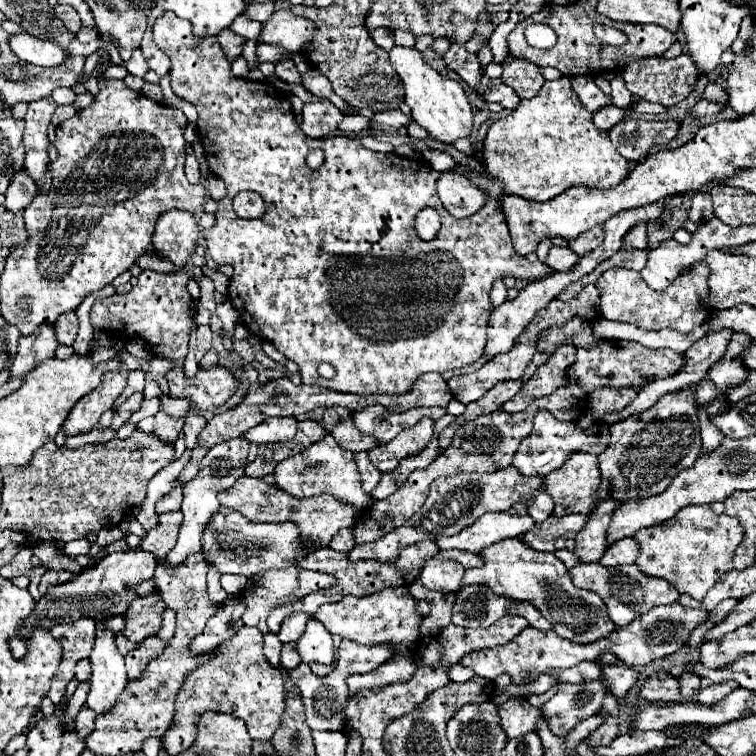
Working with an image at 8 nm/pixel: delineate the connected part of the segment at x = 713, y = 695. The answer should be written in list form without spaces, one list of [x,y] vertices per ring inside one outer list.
[[[733,680],[719,682],[719,684],[711,684],[711,686],[707,686],[707,688],[701,688],[701,690],[699,690],[697,700],[699,700],[701,704],[711,706],[711,704],[715,704],[715,702],[723,700],[723,698],[725,698],[727,694],[731,694],[735,688],[739,688],[739,686],[737,686],[737,682],[733,682]]]

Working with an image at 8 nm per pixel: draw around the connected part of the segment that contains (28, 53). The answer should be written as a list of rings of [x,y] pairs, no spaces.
[[[27,32],[11,36],[9,46],[19,56],[19,60],[35,64],[35,66],[53,68],[53,66],[61,66],[61,62],[65,62],[69,58],[67,52],[61,46],[57,46],[55,42],[35,38],[35,36],[27,34]]]

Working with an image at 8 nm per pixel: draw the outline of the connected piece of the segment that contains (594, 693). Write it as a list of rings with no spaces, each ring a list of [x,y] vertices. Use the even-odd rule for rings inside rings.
[[[601,680],[585,684],[559,684],[557,694],[541,706],[541,714],[555,736],[569,734],[575,722],[589,718],[601,710],[607,688]],[[561,726],[561,732],[559,732]]]

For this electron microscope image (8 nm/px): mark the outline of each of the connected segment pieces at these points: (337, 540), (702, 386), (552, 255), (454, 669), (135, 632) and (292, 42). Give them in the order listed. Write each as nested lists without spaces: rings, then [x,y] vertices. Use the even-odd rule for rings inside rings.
[[[345,528],[333,536],[333,542],[329,542],[329,548],[337,552],[349,552],[355,546],[355,534],[353,528]]]
[[[705,378],[705,380],[701,380],[701,382],[695,386],[695,396],[697,396],[697,404],[699,404],[699,406],[703,406],[705,402],[715,400],[717,390],[715,390],[713,382],[711,382],[709,378]]]
[[[553,246],[553,250],[547,256],[547,264],[557,272],[569,272],[579,262],[579,256],[571,248]]]
[[[456,664],[449,669],[449,678],[455,680],[455,682],[465,682],[465,680],[471,680],[475,676],[475,672],[463,665]]]
[[[159,594],[135,598],[127,610],[127,628],[123,636],[133,642],[143,642],[145,638],[155,636],[163,626],[165,608],[167,606]]]
[[[277,10],[267,22],[263,22],[259,42],[277,44],[291,52],[299,52],[309,42],[313,32],[313,22],[295,16],[291,10]]]

